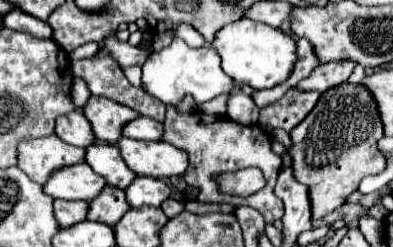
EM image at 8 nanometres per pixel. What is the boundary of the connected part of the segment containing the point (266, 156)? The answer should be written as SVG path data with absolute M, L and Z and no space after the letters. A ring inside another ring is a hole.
M167 107L167 119L163 123L165 131L161 141L167 141L175 145L181 151L187 151L189 155L189 167L185 171L185 181L189 187L197 189L197 199L199 201L209 201L209 203L231 203L233 207L237 205L249 205L257 209L267 223L273 223L281 219L283 215L283 201L273 193L279 169L281 169L281 157L277 157L271 151L271 139L269 135L253 125L253 127L243 127L227 117L217 117L217 115L205 115L201 111L179 111L177 107ZM245 167L259 167L263 177L265 177L265 187L249 197L239 197L239 195L227 195L221 193L217 185L217 177L223 173L233 173Z

